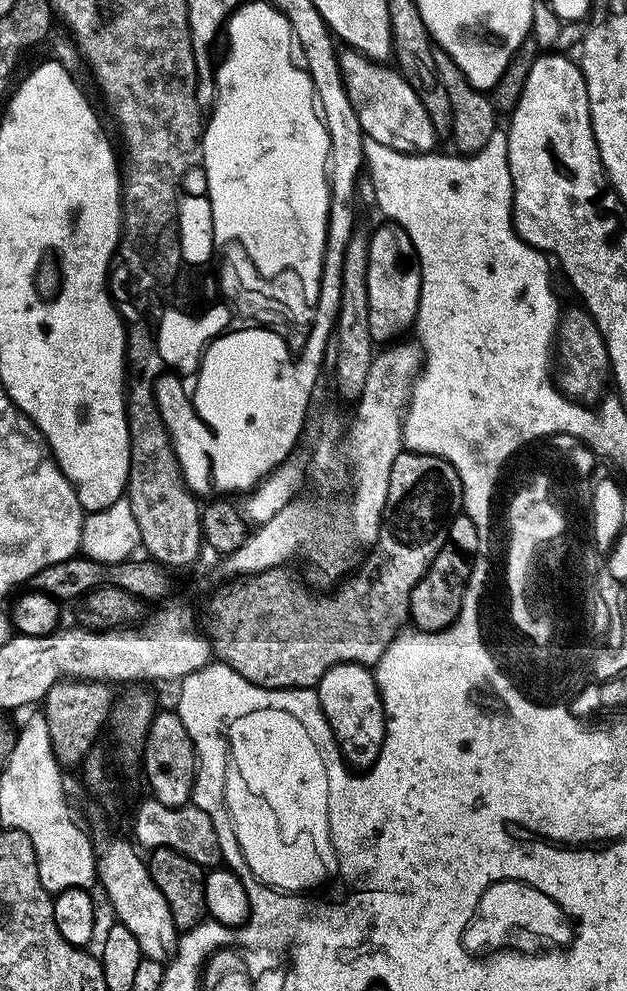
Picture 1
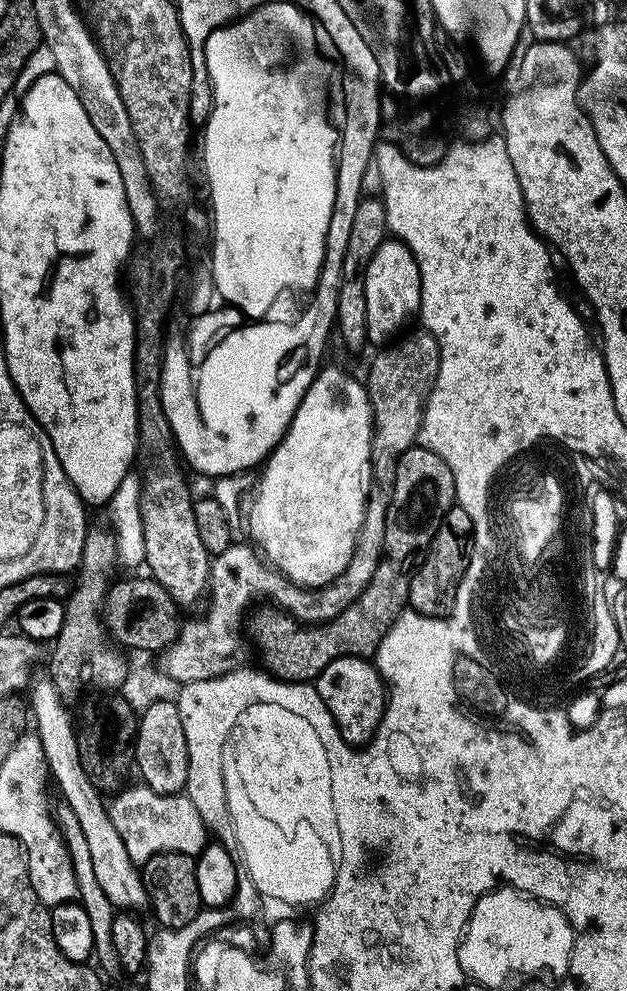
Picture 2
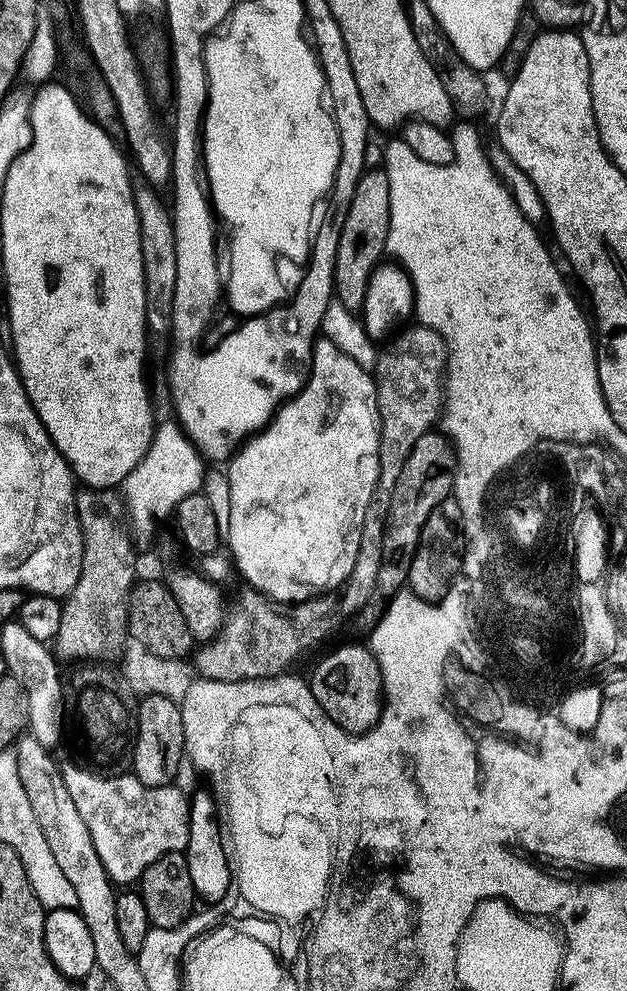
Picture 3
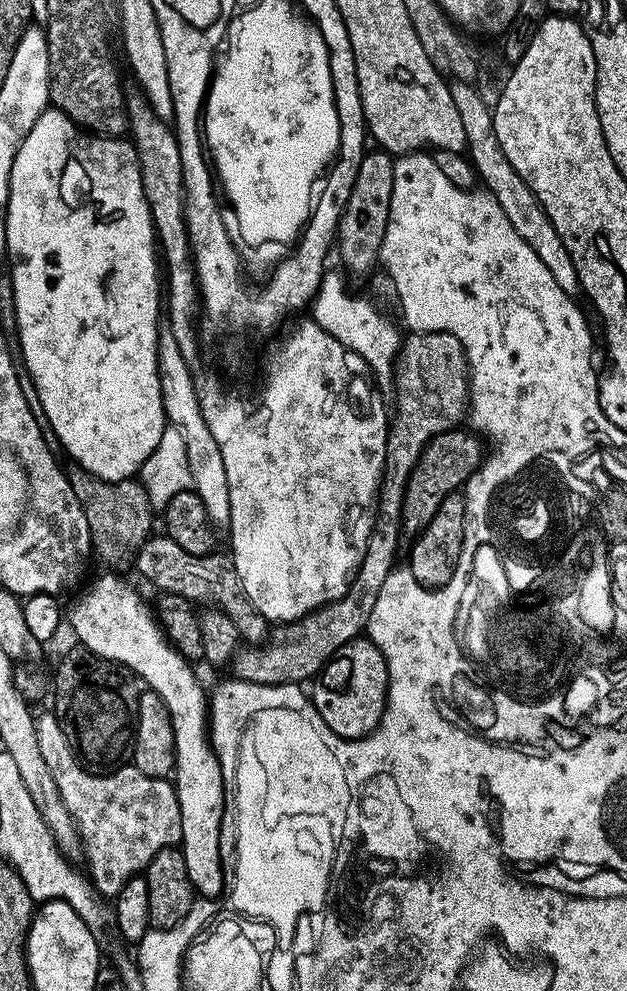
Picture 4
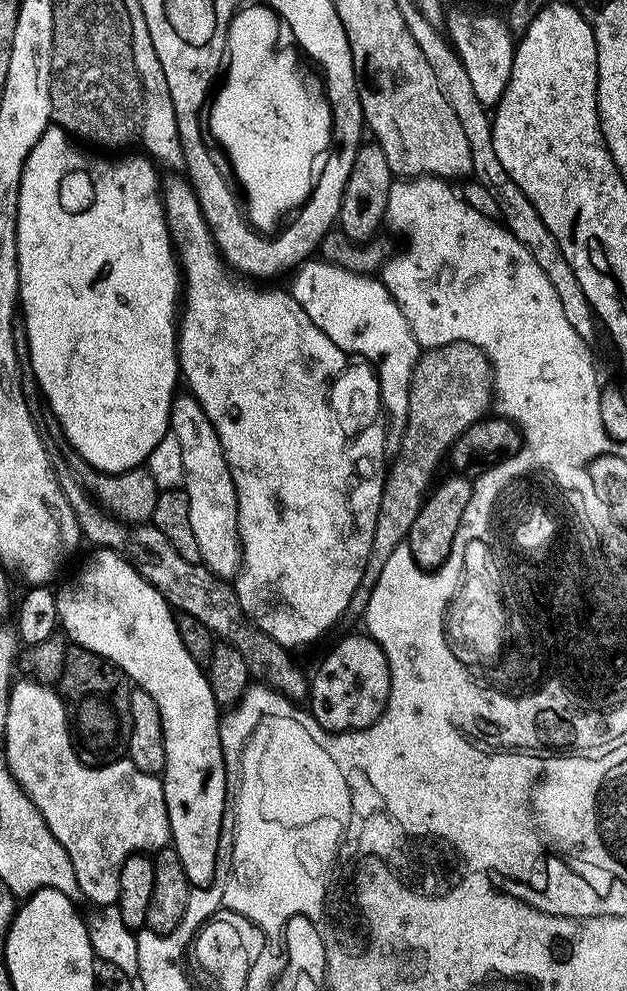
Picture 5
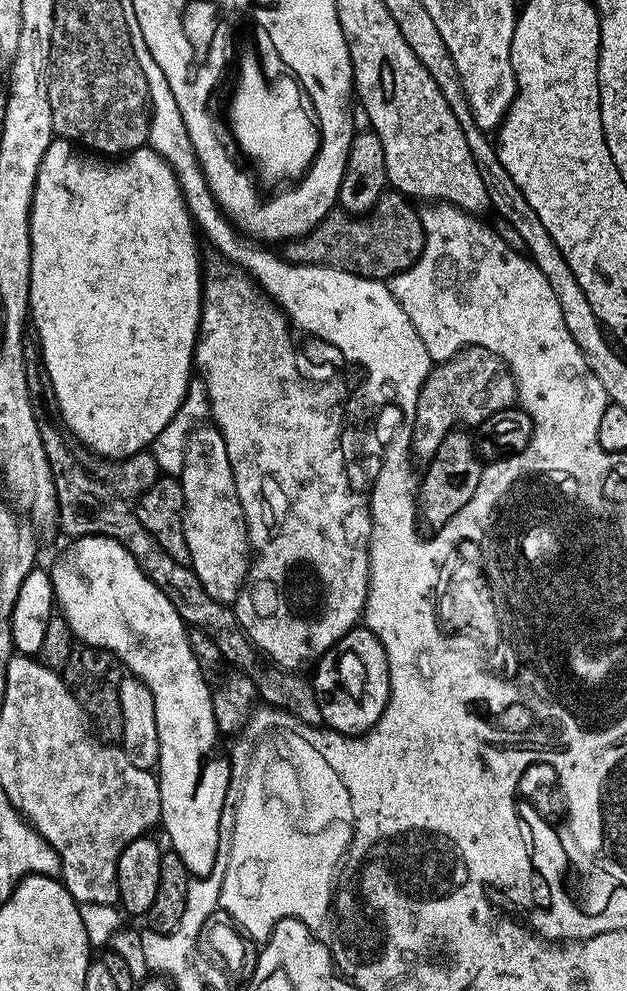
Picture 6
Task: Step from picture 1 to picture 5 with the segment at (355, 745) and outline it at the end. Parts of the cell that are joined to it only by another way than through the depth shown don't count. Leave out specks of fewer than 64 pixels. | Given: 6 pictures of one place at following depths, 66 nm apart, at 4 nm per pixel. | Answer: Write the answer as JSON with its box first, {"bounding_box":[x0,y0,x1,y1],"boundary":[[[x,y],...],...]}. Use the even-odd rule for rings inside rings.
{"bounding_box":[310,634,392,732],"boundary":[[[367,634],[348,636],[310,680],[310,711],[327,732],[366,732],[380,721],[392,693],[392,671],[379,642]]]}

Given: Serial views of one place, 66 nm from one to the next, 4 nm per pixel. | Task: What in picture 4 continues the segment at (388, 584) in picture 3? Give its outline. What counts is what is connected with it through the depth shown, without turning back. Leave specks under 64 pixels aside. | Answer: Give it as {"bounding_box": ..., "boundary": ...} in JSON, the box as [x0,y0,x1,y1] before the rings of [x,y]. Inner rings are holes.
{"bounding_box":[402,430,486,538],"boundary":[[[453,430],[431,440],[426,446],[402,497],[403,535],[409,536],[409,538],[421,536],[424,533],[424,528],[430,526],[430,522],[434,520],[434,514],[438,514],[442,502],[446,502],[446,498],[453,496],[457,490],[463,489],[485,459],[486,448],[481,437],[471,431]]]}

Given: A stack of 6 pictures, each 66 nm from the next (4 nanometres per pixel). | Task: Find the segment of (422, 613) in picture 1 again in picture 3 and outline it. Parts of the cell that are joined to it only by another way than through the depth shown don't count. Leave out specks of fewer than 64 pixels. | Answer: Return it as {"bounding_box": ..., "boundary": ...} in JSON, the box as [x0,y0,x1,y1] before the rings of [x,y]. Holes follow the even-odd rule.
{"bounding_box":[407,498,466,604],"boundary":[[[454,498],[442,502],[438,510],[431,515],[431,520],[426,524],[426,530],[420,539],[420,545],[416,551],[414,562],[410,566],[407,587],[420,600],[427,604],[438,604],[446,599],[451,590],[460,579],[460,573],[464,570],[464,553],[466,551],[466,537],[464,535],[464,519],[462,518],[462,506]]]}

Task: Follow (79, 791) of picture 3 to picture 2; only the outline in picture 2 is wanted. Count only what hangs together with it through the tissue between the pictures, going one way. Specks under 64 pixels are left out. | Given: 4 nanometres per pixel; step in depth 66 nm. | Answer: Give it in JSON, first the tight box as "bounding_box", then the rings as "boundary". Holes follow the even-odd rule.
{"bounding_box":[109,786,210,866],"boundary":[[[128,786],[113,800],[116,801],[111,801],[109,816],[126,844],[127,853],[139,866],[148,864],[150,858],[164,853],[176,853],[183,858],[199,858],[210,843],[210,833],[202,822],[202,814],[187,794],[163,796],[143,786]]]}

